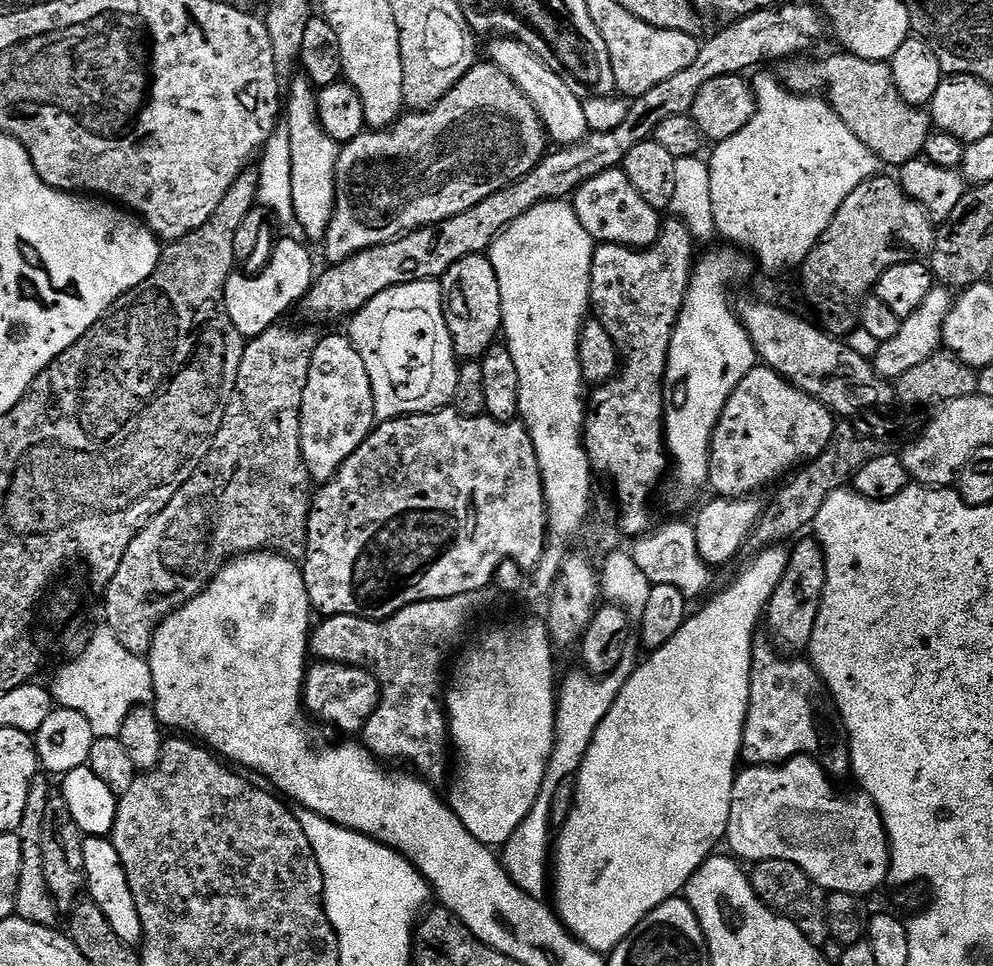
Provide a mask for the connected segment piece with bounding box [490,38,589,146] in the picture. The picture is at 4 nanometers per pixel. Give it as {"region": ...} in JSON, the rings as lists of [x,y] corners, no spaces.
{"region":[[[496,38],[491,42],[491,63],[501,68],[526,94],[526,98],[530,98],[530,102],[544,122],[551,143],[556,146],[567,146],[584,139],[589,133],[584,100],[576,96],[574,90],[570,90],[570,86],[566,86],[566,82],[562,82],[562,78],[558,78],[558,74],[554,74],[550,66],[543,64],[521,40]]]}

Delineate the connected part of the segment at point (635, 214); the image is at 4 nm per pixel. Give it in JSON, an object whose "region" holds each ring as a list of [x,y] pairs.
{"region":[[[623,167],[611,168],[606,174],[598,174],[587,180],[576,189],[570,203],[593,241],[639,249],[651,248],[658,242],[662,227],[661,213],[654,206],[650,206],[650,202],[646,202],[646,198],[642,198],[638,190],[634,190]]]}

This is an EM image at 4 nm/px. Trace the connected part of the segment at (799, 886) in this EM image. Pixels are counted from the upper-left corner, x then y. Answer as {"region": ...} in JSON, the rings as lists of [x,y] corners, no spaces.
{"region":[[[761,860],[751,869],[750,879],[756,897],[764,902],[767,908],[771,908],[778,916],[784,916],[793,920],[806,934],[811,944],[823,946],[828,943],[828,896],[824,889],[819,888],[809,876],[794,862],[785,860]]]}

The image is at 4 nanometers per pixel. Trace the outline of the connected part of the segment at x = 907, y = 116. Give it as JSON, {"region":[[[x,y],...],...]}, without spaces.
{"region":[[[839,54],[825,60],[796,58],[785,63],[779,79],[785,88],[801,94],[822,94],[829,106],[850,126],[870,150],[878,157],[881,165],[899,166],[917,159],[923,153],[926,138],[934,131],[932,118],[924,108],[912,108],[898,94],[894,86],[892,69],[885,62],[870,62],[857,56]]]}

